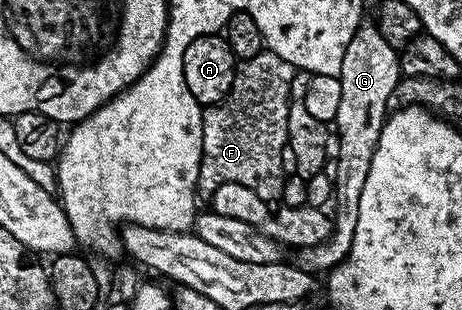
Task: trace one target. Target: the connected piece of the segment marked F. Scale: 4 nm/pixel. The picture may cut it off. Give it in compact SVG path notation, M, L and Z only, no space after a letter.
M270 50L238 61L229 94L220 104L203 110L200 193L210 194L224 186L240 184L248 193L263 200L275 200L282 194L291 87L296 71L285 58Z

